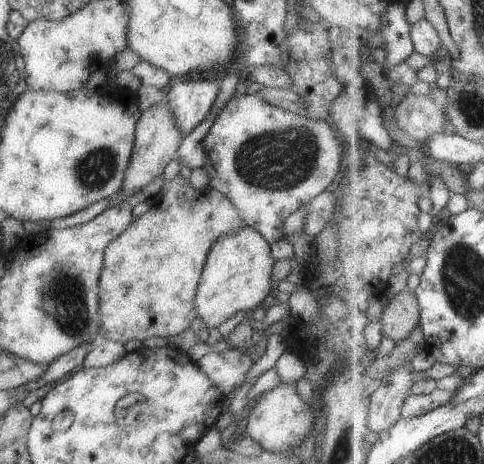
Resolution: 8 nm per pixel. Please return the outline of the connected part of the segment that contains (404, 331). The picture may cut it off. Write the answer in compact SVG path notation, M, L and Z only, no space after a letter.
M402 291L388 304L382 324L384 324L385 347L402 342L420 326L422 310L418 296L412 291Z

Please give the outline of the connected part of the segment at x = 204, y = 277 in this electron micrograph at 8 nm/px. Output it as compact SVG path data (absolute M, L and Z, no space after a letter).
M244 226L240 232L222 236L212 244L194 298L196 316L216 335L220 325L238 312L248 312L262 303L272 288L274 258L271 245L260 232Z

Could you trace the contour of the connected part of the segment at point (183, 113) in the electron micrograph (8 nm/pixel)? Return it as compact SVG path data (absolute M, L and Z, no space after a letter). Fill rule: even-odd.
M201 76L199 80L193 80L191 78L175 78L172 84L166 91L165 100L172 110L172 116L174 116L174 124L178 124L180 132L185 136L190 134L196 126L200 125L200 122L204 121L204 118L208 116L214 102L219 94L219 84L215 80L205 79Z

